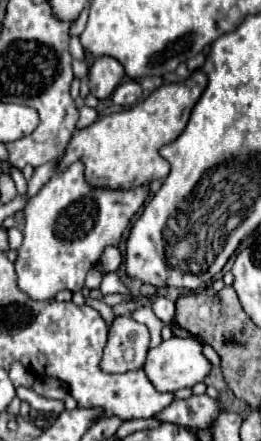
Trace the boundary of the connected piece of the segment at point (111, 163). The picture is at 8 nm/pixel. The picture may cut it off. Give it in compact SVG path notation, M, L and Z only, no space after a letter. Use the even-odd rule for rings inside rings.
M197 70L183 84L163 84L141 104L129 110L103 116L95 124L77 130L65 154L57 162L59 172L79 160L85 164L85 180L93 188L111 190L133 190L149 184L151 180L163 180L169 174L169 162L159 156L159 148L163 144L173 142L185 130L191 110L201 98L205 86L207 76L201 70Z

